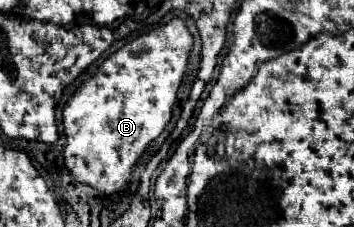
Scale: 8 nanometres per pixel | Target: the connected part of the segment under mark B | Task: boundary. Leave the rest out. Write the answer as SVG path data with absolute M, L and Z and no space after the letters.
M176 18L106 58L98 72L76 90L62 112L66 132L64 162L74 180L108 194L128 186L136 160L160 136L172 116L190 48L192 36L184 22Z

